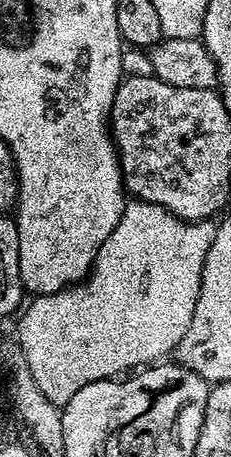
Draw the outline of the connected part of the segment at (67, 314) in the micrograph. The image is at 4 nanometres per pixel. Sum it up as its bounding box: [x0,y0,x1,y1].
[17,199,215,409]

